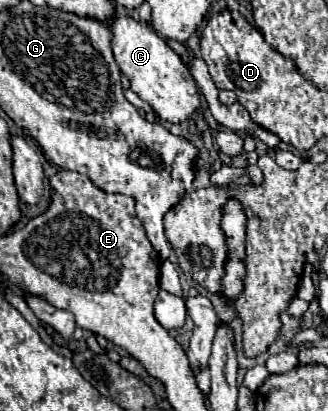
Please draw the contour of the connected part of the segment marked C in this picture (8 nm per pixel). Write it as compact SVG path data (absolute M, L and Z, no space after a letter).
M116 17L110 25L112 51L120 71L130 79L130 89L146 101L162 121L180 123L188 119L200 105L198 87L182 59L158 37L148 25L132 17Z

